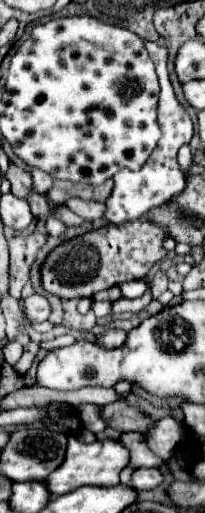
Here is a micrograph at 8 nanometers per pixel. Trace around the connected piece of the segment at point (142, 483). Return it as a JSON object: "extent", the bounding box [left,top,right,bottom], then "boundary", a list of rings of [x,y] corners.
{"extent":[132,469,164,491],"boundary":[[[136,469],[132,475],[132,487],[136,487],[138,491],[142,489],[156,489],[158,485],[162,485],[164,477],[160,473],[160,469]]]}

